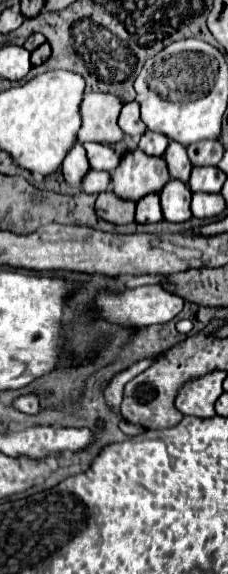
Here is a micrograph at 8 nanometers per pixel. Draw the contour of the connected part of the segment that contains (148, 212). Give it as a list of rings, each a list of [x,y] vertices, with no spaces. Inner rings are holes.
[[[157,194],[143,196],[143,198],[137,202],[137,216],[135,216],[135,222],[147,224],[147,222],[159,222],[159,220],[163,220],[159,196],[157,196]]]

